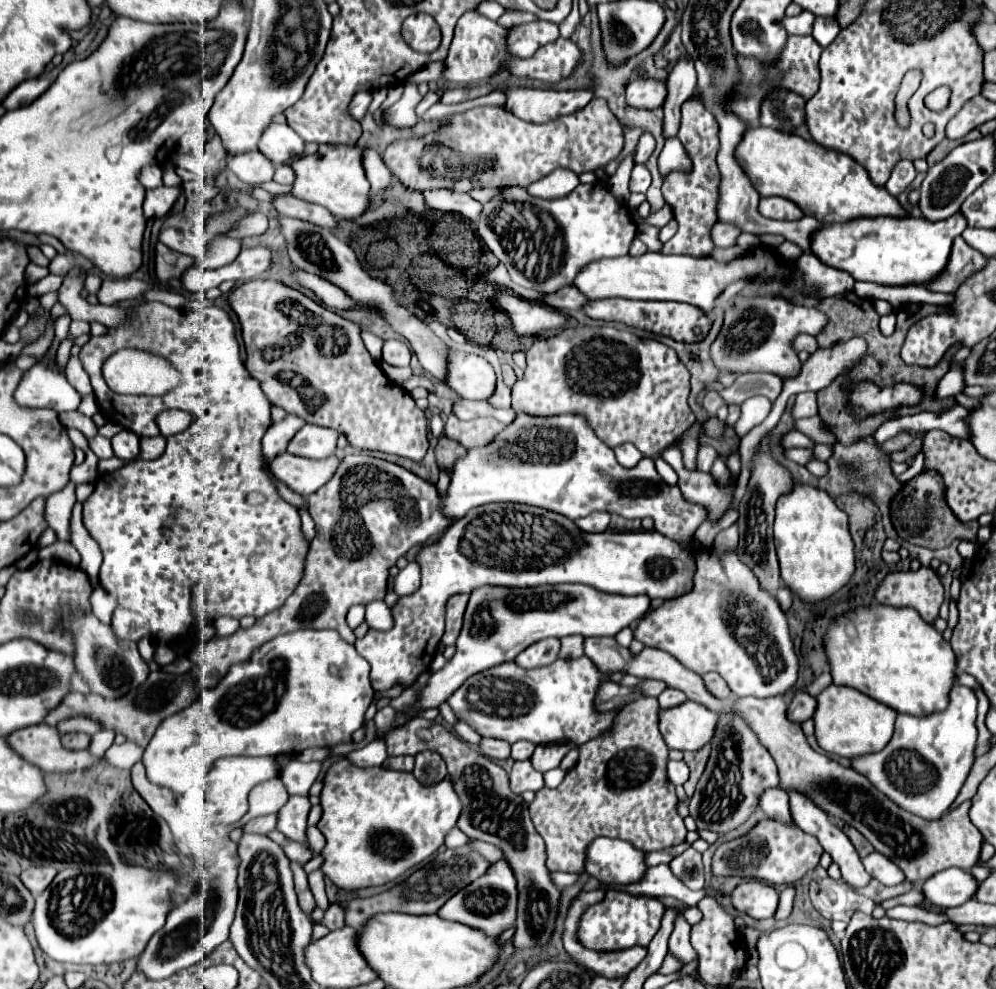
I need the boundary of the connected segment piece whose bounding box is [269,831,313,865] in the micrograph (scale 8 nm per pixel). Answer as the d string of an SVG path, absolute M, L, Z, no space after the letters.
M271 831L269 837L271 837L275 843L279 843L279 845L283 847L283 851L285 851L285 855L287 855L289 859L299 861L301 865L307 863L307 861L313 857L313 851L311 851L311 849L307 849L307 847L303 847L303 845L297 845L295 841L287 839L281 831Z

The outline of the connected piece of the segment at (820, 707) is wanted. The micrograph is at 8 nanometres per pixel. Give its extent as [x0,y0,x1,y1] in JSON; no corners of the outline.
[815,685,895,757]

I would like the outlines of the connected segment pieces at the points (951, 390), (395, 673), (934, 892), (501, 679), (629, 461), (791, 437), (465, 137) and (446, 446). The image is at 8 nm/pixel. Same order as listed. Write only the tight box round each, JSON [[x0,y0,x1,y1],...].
[[937,363,963,397],[355,503,695,691],[921,867,979,907],[449,655,619,745],[613,443,643,467],[783,429,815,449],[383,99,625,193],[435,437,465,475]]

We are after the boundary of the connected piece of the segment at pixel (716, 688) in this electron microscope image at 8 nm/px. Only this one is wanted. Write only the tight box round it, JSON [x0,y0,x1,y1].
[703,673,731,697]

